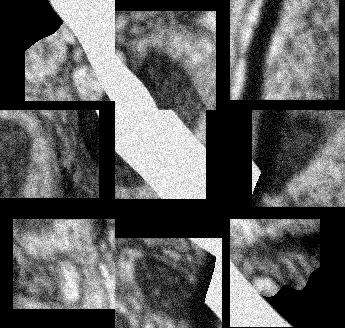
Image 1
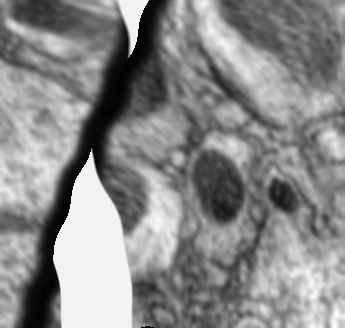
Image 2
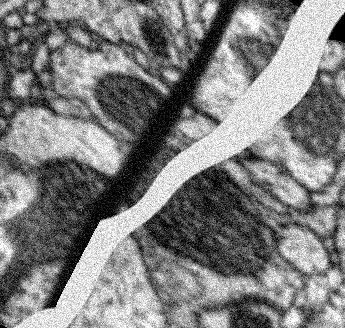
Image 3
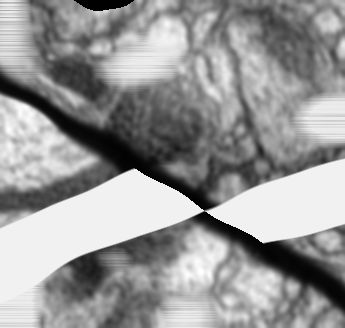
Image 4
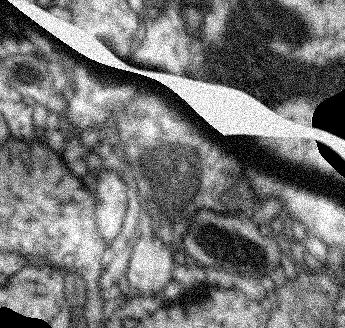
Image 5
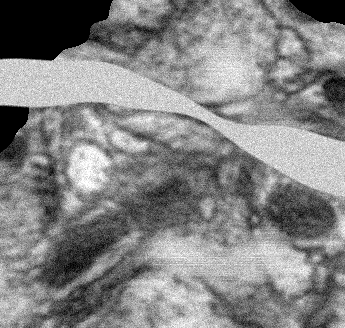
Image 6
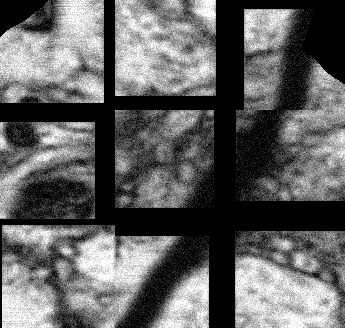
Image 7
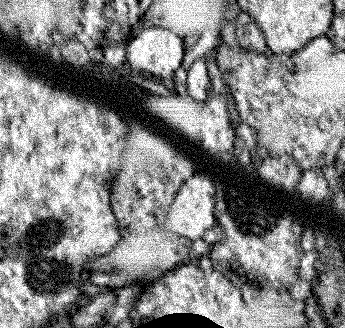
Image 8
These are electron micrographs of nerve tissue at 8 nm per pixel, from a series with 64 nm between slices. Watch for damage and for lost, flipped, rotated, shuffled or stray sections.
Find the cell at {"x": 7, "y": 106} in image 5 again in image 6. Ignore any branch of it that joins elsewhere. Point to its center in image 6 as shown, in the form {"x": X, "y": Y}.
{"x": 285, "y": 70}

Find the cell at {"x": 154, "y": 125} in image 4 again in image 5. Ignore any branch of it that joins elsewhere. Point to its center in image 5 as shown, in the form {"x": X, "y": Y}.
{"x": 181, "y": 168}

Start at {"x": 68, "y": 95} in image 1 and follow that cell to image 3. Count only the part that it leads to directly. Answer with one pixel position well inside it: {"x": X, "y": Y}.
{"x": 274, "y": 177}

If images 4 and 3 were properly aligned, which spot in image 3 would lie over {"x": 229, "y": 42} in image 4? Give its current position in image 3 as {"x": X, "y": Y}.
{"x": 300, "y": 182}

